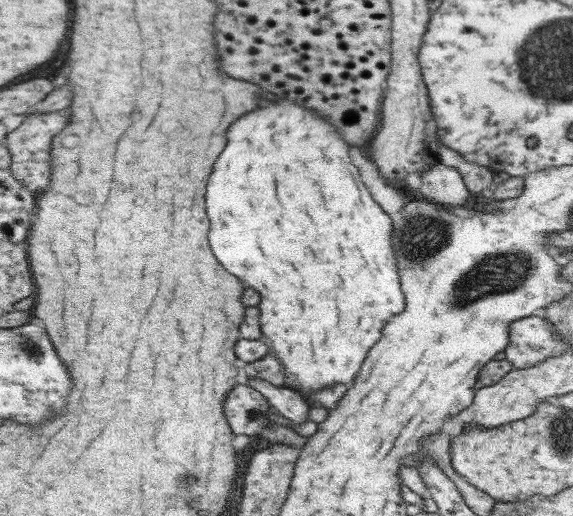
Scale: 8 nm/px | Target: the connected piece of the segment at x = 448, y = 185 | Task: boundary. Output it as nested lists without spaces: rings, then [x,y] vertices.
[[[439,162],[421,172],[420,182],[422,185],[416,197],[424,201],[460,211],[468,198],[469,191],[466,190],[461,176],[453,168]]]

